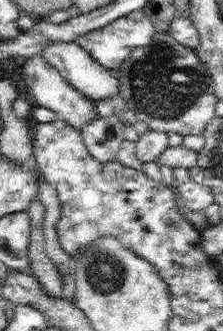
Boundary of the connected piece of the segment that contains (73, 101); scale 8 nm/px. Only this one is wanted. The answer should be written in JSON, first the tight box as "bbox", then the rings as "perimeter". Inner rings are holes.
{"bbox":[19,54,100,129],"perimeter":[[[43,54],[31,58],[19,73],[29,87],[29,93],[35,98],[36,105],[52,109],[59,119],[64,119],[70,125],[84,129],[90,122],[100,118],[96,111],[97,101],[76,89]]]}

